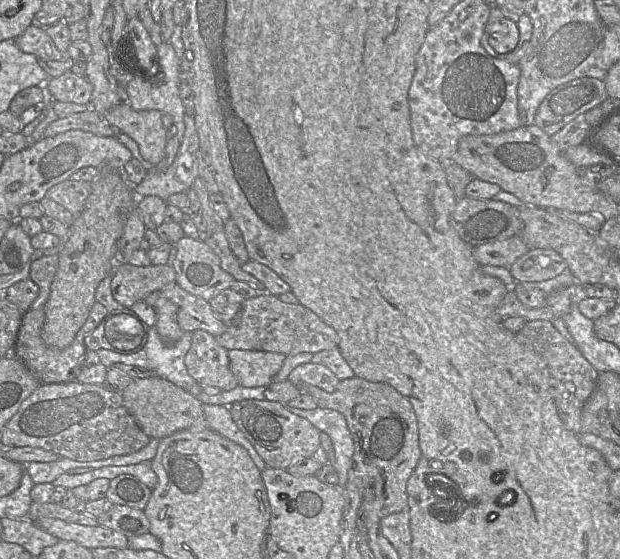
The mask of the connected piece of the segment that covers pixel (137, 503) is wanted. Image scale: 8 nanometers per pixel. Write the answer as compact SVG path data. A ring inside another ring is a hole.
M123 474L110 480L105 498L114 505L125 505L144 510L151 495L152 490L138 478Z

